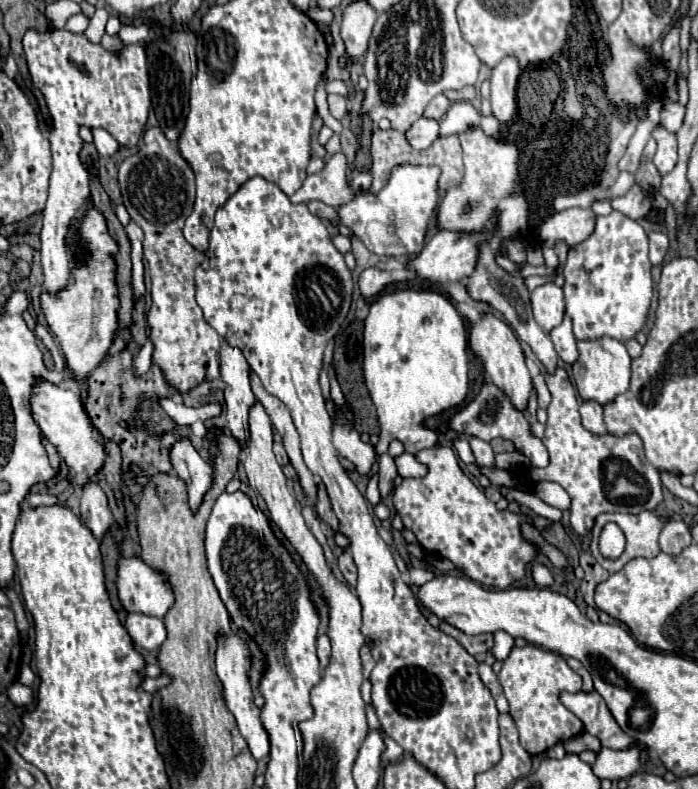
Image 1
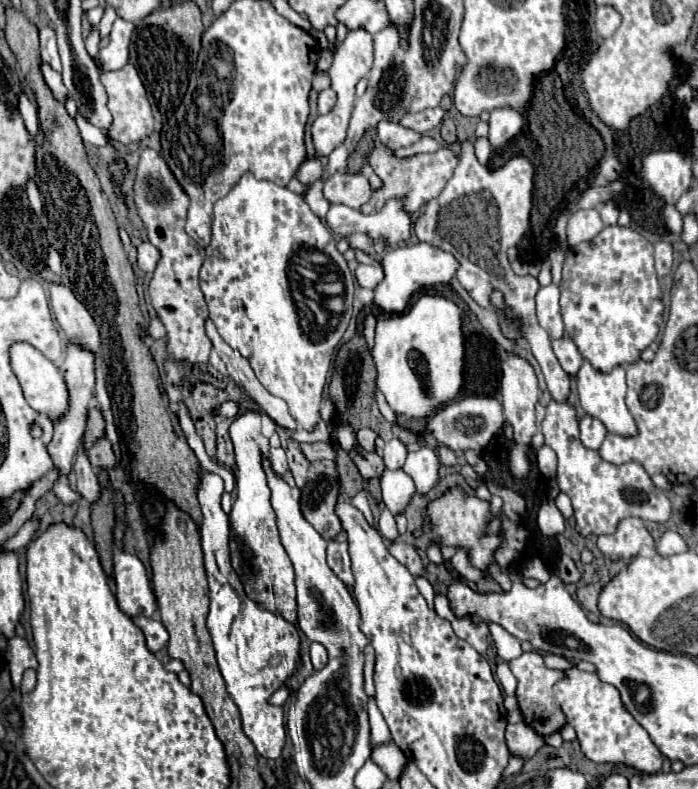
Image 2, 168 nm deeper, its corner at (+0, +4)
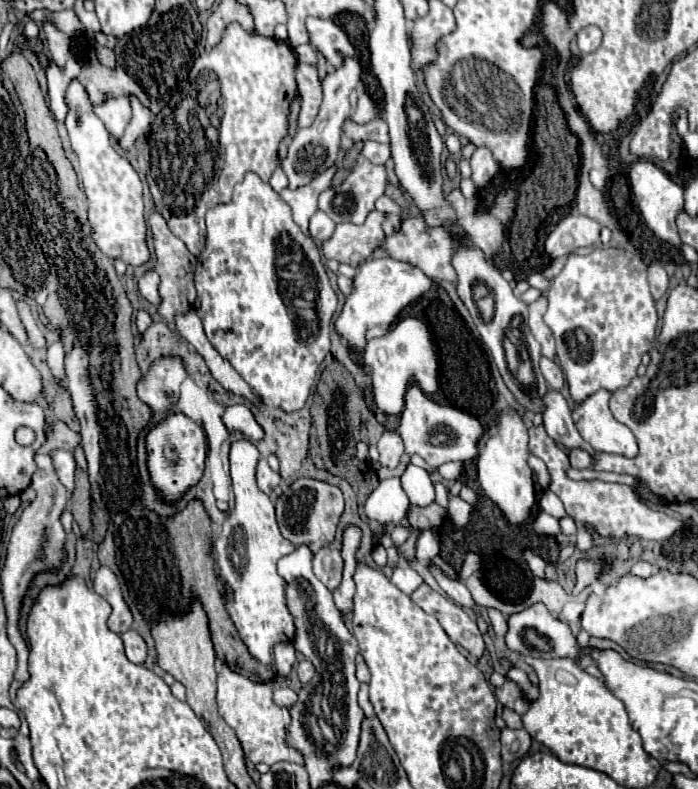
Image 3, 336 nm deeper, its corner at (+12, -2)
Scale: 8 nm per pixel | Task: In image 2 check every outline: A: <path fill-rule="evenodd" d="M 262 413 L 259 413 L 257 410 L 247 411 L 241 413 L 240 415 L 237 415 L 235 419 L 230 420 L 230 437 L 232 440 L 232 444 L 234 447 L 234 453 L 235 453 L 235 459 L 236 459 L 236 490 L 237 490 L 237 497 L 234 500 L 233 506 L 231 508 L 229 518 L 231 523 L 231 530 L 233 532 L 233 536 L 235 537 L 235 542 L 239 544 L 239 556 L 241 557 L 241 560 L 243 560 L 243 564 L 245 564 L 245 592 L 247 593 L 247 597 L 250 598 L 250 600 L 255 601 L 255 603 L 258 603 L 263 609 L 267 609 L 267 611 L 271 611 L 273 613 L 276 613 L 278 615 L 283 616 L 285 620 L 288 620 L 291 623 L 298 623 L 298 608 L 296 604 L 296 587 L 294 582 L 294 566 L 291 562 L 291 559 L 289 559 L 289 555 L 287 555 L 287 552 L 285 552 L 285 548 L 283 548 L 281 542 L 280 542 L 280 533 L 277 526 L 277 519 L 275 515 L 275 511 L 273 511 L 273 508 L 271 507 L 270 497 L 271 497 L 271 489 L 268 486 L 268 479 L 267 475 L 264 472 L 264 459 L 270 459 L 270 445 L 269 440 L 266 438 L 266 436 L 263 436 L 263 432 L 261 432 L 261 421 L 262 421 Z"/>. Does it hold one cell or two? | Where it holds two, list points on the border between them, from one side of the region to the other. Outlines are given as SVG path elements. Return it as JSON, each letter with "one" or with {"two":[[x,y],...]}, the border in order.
{"A":"one"}

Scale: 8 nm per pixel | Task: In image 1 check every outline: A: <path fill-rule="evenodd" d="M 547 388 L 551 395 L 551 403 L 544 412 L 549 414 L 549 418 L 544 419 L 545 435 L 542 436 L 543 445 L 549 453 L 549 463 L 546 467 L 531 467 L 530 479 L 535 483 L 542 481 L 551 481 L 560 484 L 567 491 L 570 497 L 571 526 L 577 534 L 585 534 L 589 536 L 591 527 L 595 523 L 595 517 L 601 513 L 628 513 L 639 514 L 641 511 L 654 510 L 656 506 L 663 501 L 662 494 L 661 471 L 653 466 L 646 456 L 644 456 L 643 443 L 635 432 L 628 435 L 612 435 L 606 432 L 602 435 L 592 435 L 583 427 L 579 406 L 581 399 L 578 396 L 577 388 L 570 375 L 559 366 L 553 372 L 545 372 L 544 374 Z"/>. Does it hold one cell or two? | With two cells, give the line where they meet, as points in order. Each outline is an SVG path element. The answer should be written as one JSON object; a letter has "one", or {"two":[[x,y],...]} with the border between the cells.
{"A":"one"}

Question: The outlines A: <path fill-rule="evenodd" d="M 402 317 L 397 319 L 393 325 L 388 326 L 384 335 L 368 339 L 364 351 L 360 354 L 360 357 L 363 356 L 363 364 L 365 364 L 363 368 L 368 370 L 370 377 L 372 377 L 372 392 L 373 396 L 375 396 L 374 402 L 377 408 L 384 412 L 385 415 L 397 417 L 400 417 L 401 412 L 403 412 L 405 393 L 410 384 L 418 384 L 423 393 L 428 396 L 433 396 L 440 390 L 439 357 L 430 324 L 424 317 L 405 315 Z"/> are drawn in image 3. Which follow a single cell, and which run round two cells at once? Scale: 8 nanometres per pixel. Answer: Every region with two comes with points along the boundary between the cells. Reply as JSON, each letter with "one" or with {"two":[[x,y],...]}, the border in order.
{"A":"one"}

